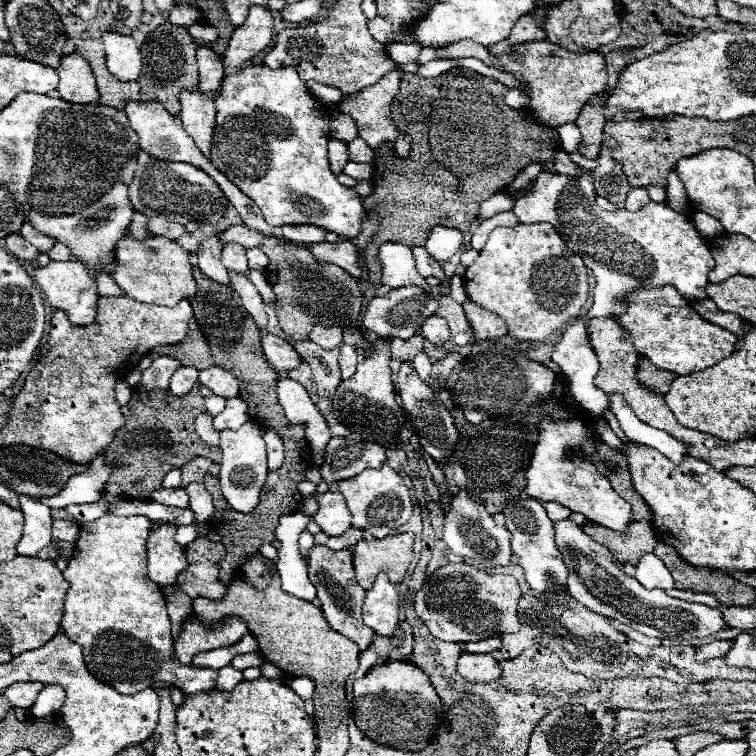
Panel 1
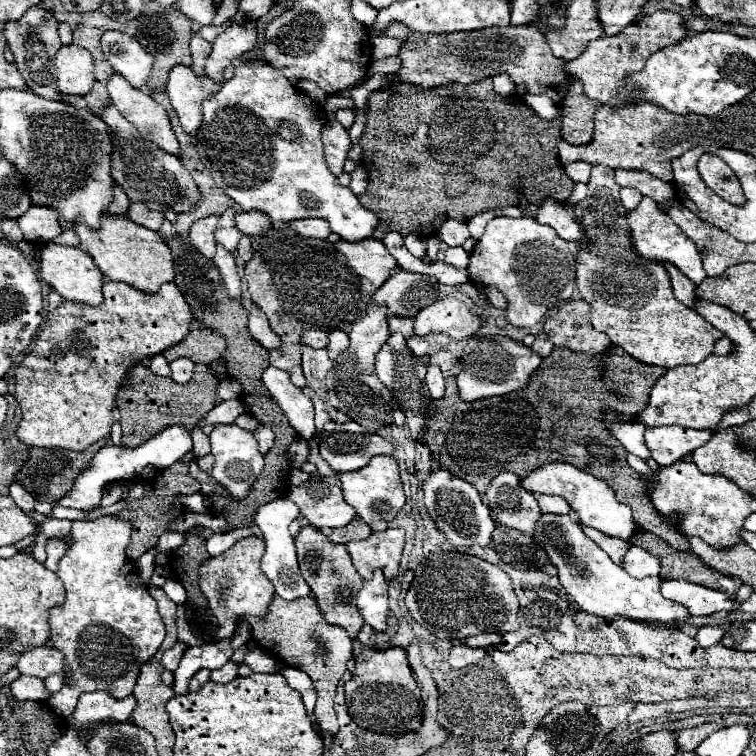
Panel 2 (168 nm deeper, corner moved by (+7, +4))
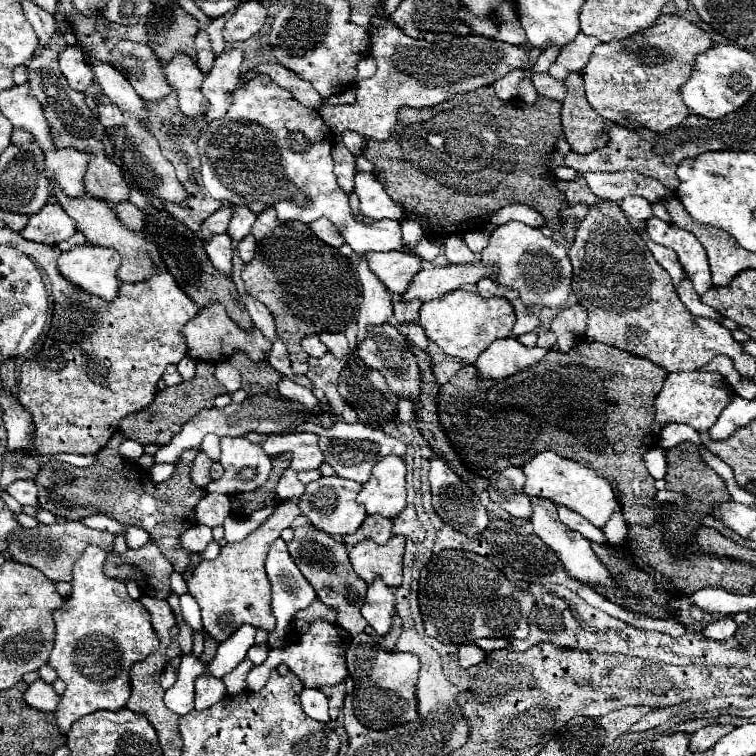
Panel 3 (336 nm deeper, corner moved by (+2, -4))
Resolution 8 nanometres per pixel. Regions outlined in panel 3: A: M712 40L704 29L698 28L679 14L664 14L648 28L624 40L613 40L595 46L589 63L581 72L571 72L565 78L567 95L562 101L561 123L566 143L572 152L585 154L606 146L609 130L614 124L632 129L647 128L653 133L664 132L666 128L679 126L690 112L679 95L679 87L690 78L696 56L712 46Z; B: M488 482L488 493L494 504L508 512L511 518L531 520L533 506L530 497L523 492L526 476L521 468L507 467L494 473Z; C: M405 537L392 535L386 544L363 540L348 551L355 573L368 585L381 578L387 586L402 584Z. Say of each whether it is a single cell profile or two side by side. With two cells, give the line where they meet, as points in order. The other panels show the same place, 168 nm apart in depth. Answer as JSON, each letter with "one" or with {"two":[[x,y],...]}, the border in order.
{"A":{"two":[[580,72],[586,101],[600,115],[614,123]]},"B":"one","C":"one"}

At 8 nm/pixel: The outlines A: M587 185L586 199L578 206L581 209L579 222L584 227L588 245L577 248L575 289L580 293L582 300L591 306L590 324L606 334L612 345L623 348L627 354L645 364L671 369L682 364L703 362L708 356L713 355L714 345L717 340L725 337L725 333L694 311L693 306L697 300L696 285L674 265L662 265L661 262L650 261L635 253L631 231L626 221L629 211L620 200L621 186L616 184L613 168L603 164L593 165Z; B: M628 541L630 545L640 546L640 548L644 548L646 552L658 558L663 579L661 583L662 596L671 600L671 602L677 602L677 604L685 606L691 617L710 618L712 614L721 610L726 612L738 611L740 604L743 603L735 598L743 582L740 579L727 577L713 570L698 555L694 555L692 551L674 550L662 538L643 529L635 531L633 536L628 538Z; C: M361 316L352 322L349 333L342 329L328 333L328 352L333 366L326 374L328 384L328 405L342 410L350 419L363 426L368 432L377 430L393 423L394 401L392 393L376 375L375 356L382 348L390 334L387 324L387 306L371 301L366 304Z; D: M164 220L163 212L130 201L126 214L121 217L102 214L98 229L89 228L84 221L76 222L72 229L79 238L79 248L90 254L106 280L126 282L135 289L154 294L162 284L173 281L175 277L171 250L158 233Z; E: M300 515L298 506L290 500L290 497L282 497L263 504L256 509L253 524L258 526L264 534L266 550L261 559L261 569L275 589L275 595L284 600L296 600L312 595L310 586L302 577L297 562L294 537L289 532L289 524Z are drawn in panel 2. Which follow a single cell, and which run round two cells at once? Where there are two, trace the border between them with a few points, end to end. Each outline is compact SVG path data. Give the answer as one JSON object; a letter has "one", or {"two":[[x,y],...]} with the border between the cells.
{"A":{"two":[[665,265],[673,295],[684,305],[692,308]]},"B":{"two":[[663,580],[685,579],[714,589],[723,590],[734,597]]},"C":{"two":[[349,333],[348,344],[334,361]]},"D":{"two":[[124,215],[139,225],[157,231]]},"E":"one"}

